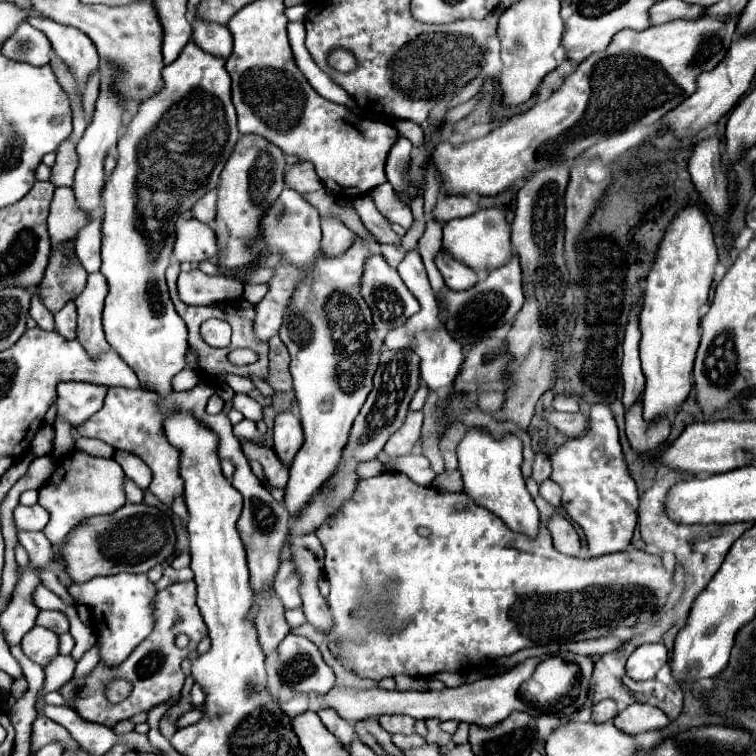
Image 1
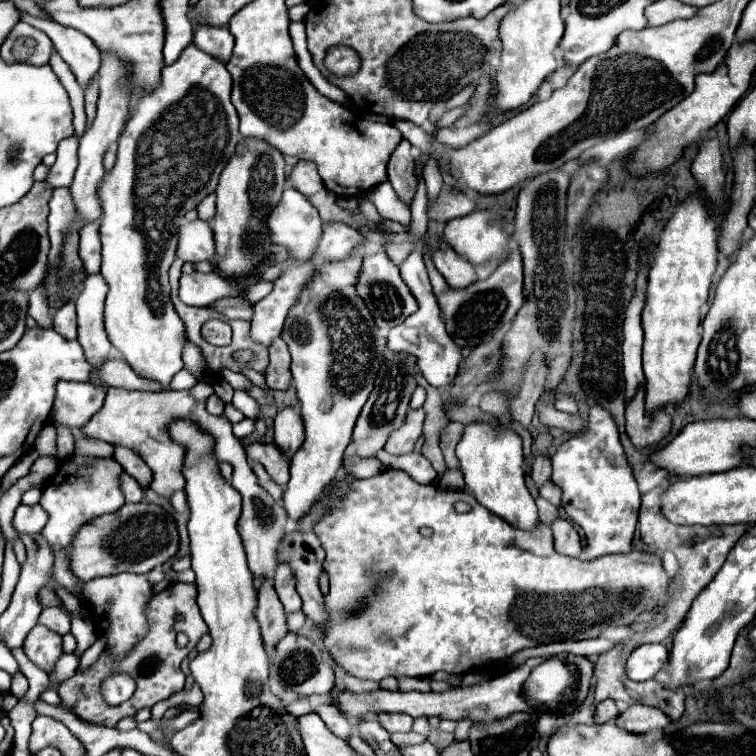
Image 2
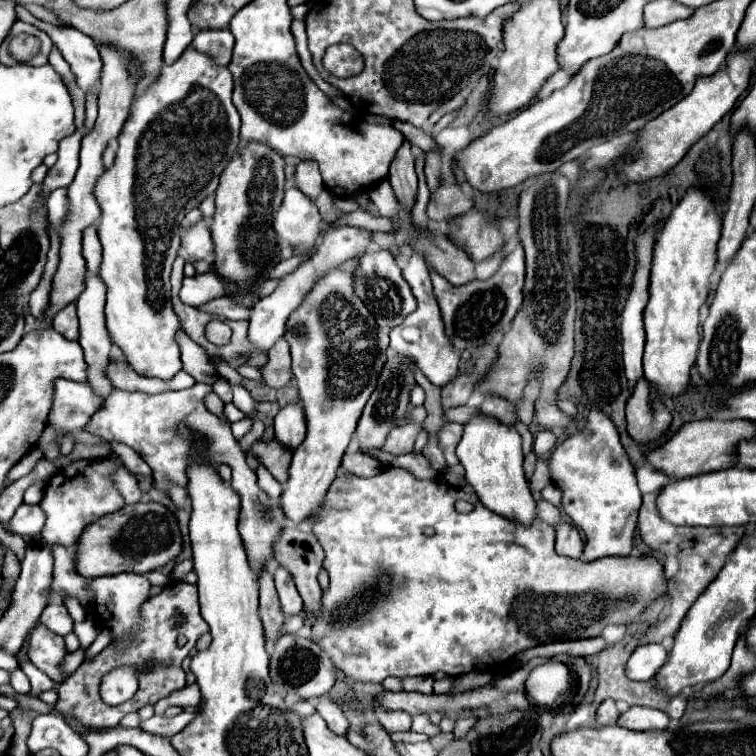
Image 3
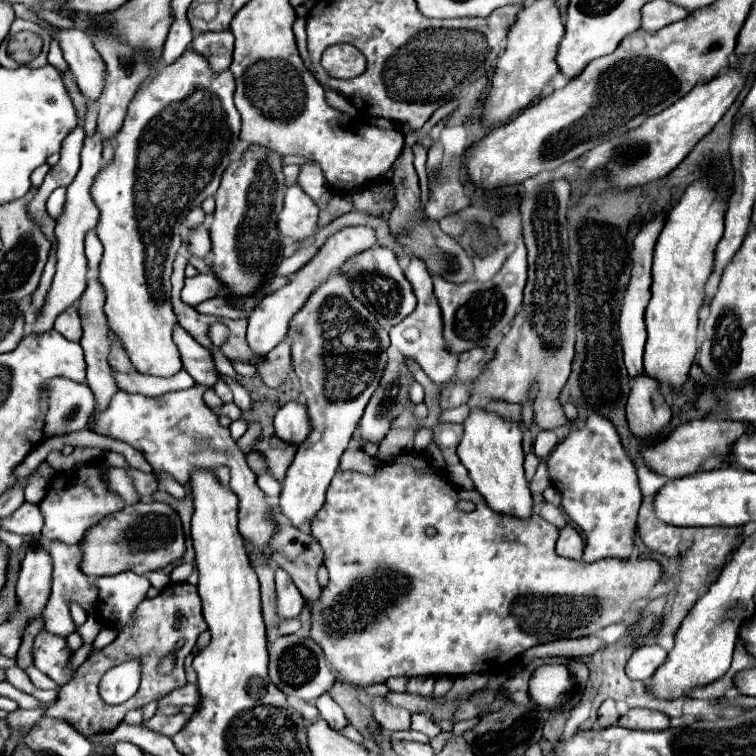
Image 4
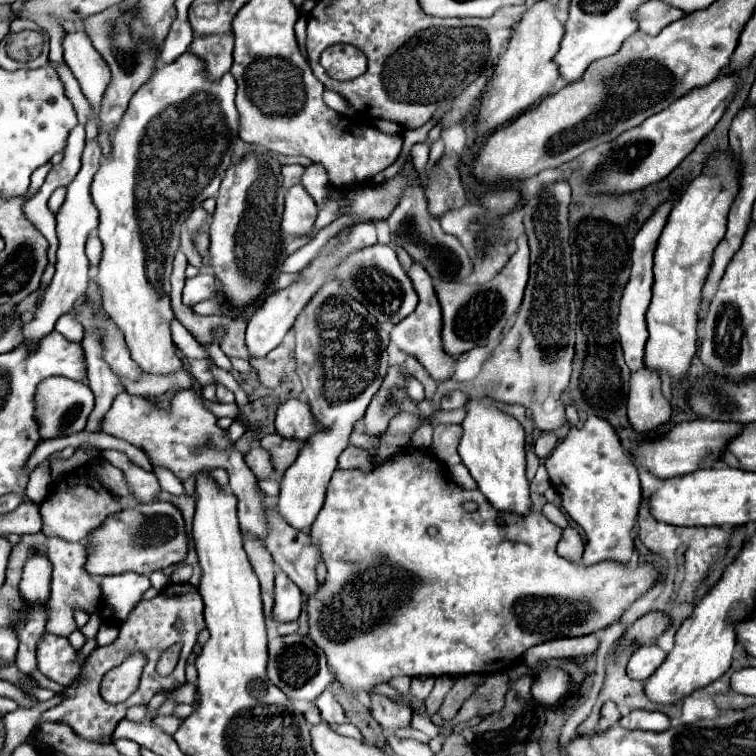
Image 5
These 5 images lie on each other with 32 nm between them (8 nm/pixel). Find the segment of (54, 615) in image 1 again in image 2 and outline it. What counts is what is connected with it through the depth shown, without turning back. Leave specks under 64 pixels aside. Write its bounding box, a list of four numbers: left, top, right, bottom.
[38,608,70,634]

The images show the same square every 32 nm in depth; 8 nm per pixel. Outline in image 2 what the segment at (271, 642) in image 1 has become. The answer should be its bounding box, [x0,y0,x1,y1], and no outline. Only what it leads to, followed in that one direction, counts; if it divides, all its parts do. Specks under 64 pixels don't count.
[256,580,288,652]

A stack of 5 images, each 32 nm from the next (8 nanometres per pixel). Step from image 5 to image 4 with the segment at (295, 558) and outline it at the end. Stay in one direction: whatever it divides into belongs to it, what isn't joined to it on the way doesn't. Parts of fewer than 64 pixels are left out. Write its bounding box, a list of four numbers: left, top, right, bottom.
[270,524,324,606]

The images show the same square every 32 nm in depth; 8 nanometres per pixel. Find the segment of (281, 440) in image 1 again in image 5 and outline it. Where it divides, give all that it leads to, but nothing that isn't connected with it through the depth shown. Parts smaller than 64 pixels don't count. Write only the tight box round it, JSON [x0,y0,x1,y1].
[276,400,318,440]

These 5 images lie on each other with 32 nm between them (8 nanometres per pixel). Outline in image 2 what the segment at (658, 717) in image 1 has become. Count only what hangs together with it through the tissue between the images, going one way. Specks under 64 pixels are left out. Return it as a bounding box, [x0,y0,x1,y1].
[616,704,670,734]

